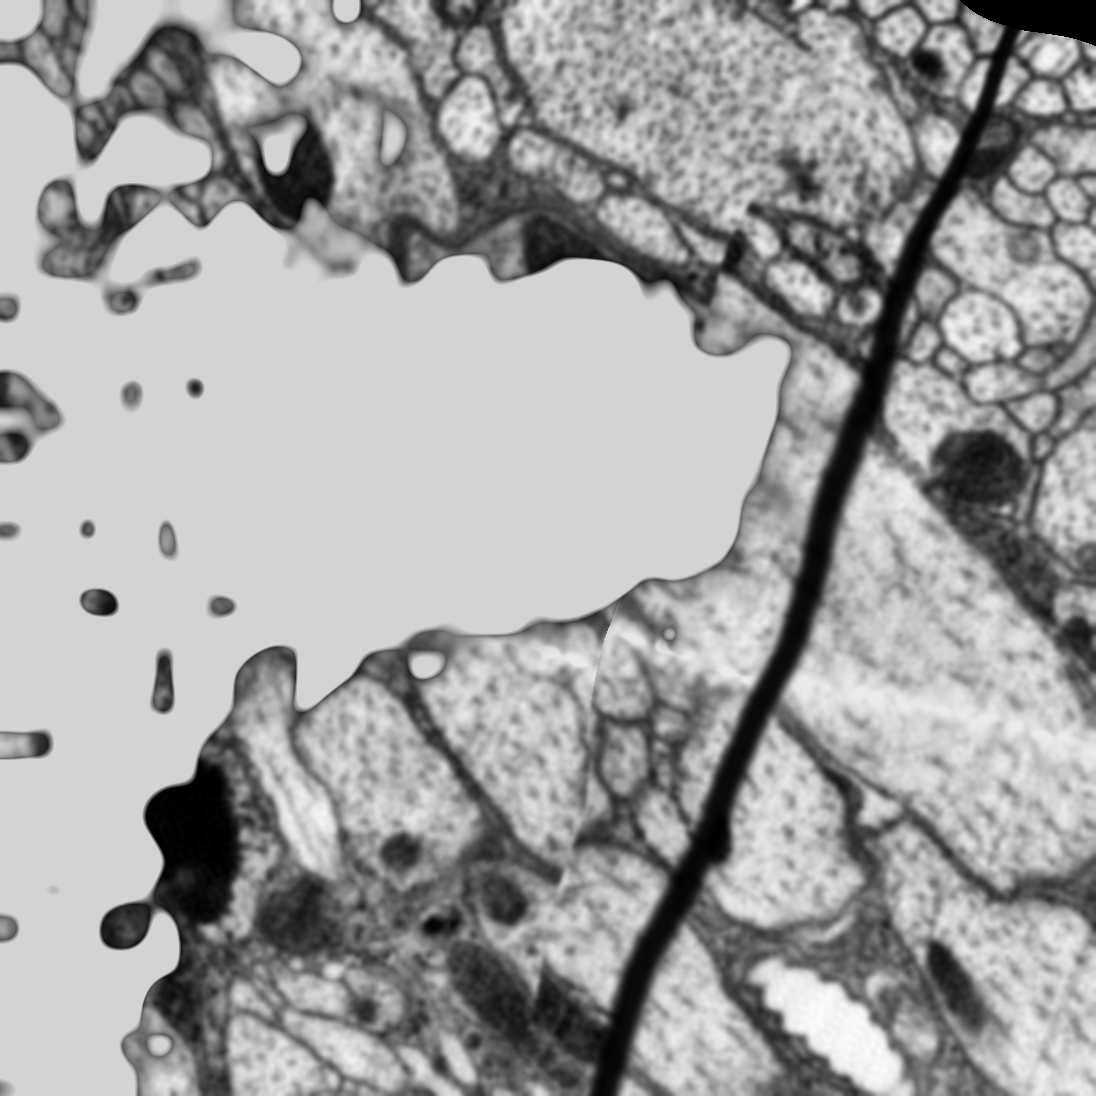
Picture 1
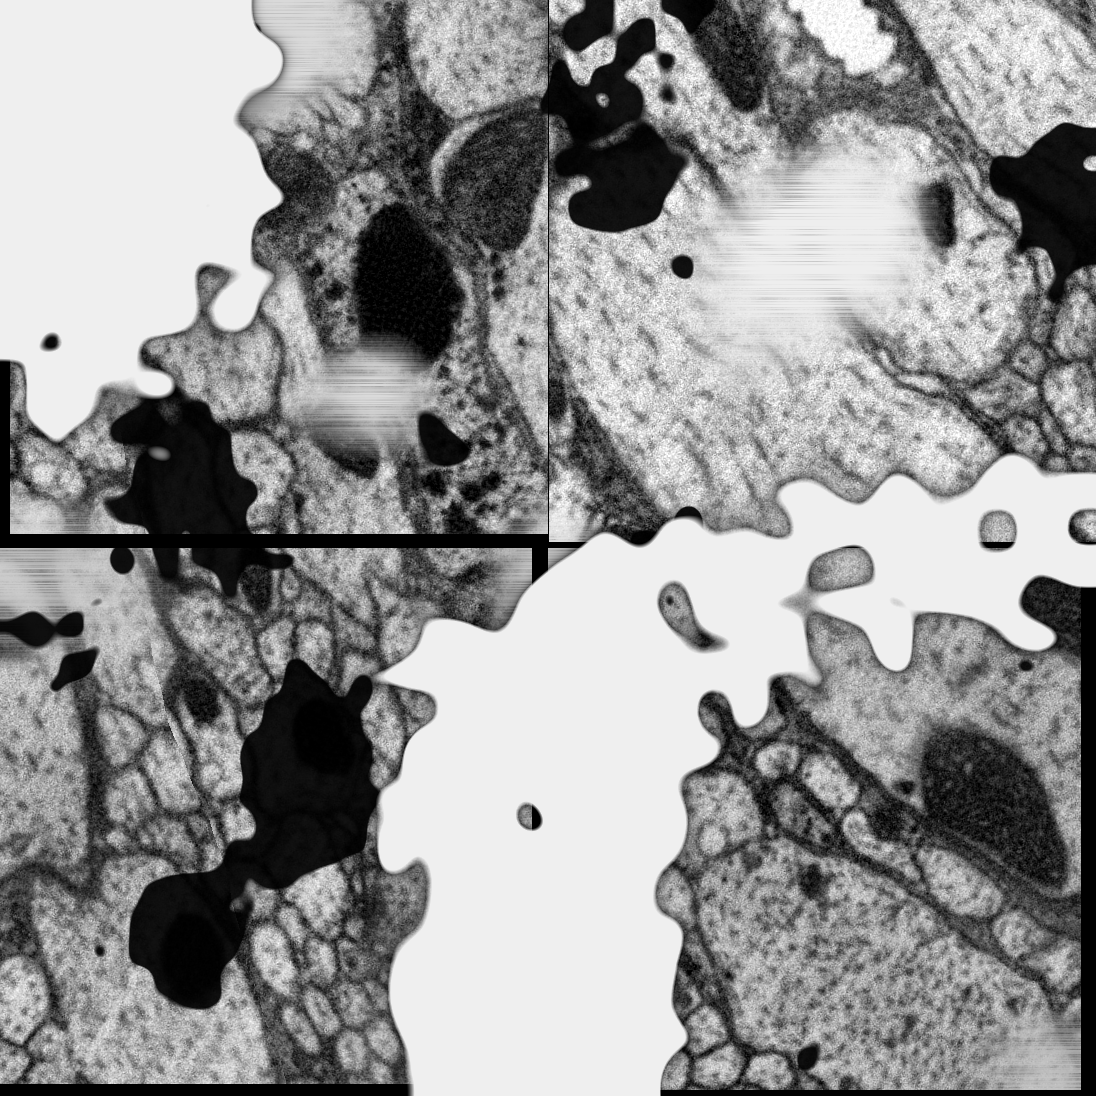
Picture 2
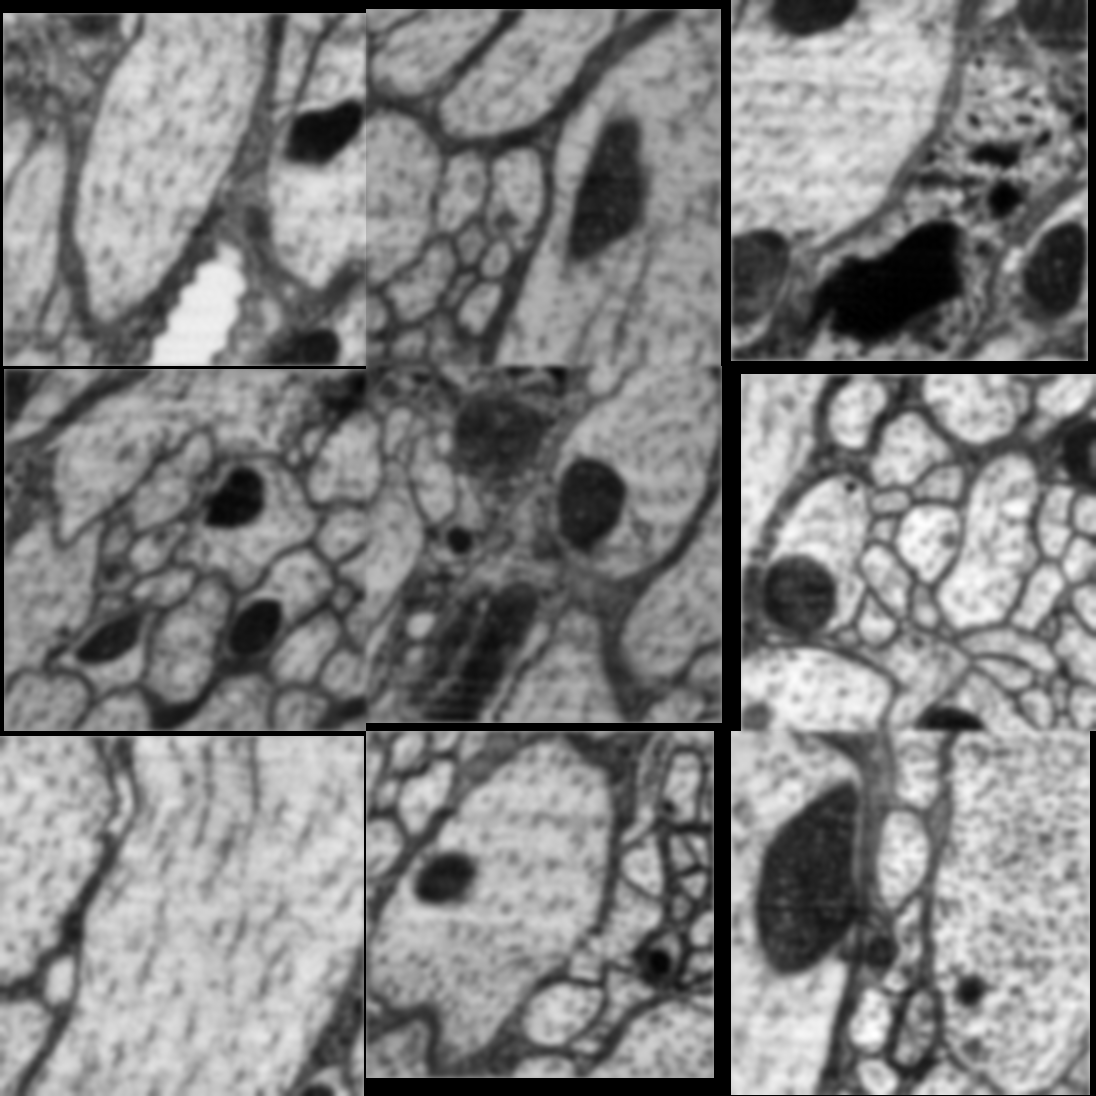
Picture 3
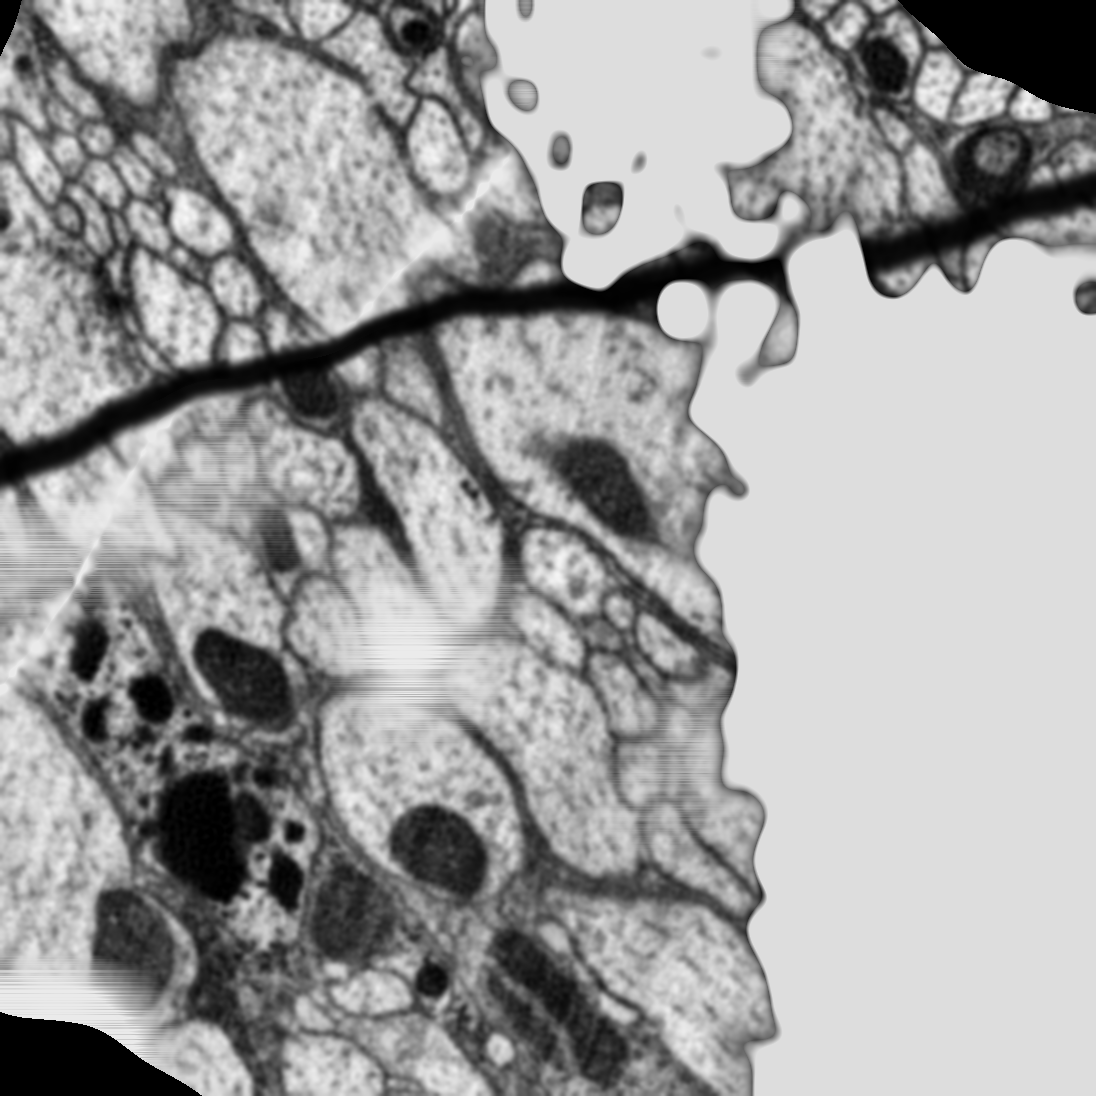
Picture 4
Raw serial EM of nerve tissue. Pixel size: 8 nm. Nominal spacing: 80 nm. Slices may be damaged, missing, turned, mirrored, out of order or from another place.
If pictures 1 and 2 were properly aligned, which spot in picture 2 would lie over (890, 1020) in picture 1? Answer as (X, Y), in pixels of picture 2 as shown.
(800, 36)

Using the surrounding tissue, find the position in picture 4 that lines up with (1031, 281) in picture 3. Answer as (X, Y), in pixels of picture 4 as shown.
(239, 696)

